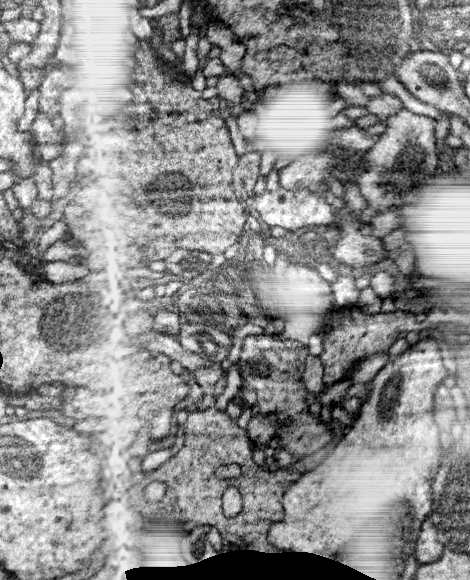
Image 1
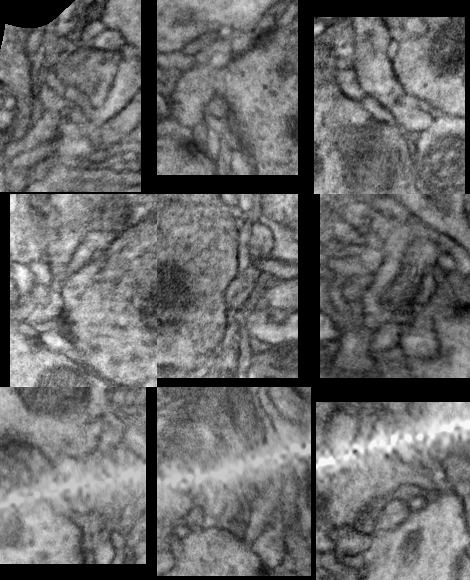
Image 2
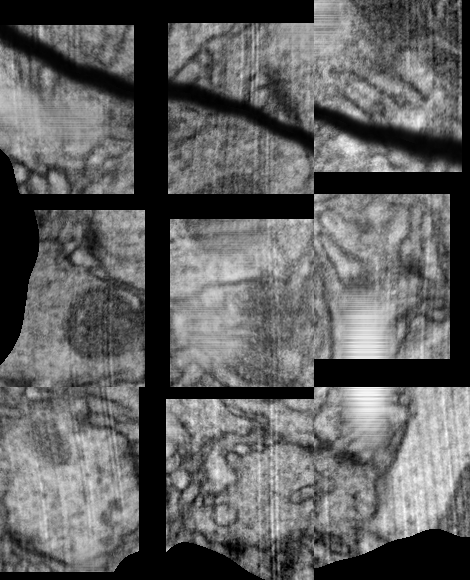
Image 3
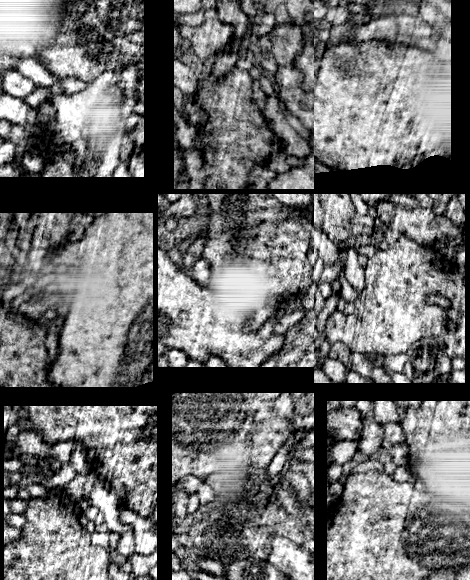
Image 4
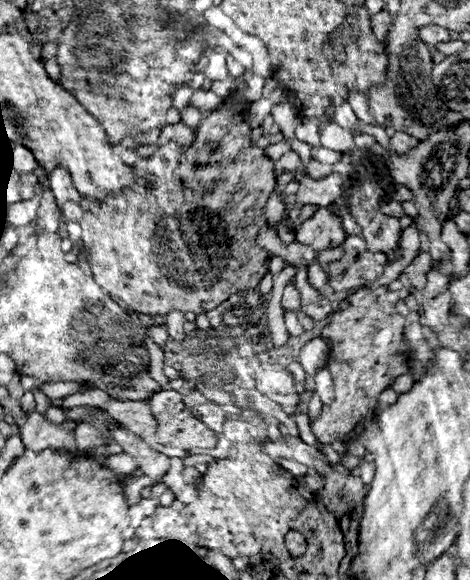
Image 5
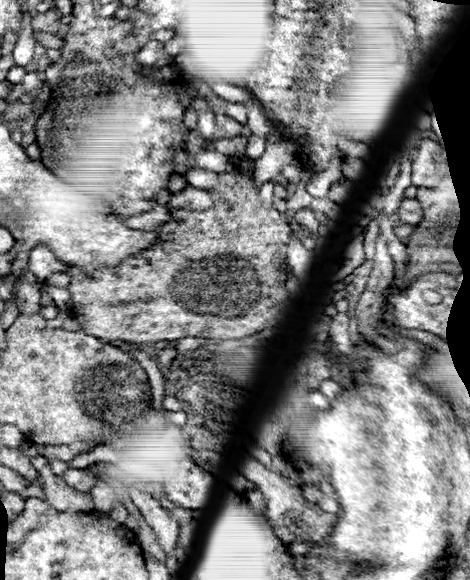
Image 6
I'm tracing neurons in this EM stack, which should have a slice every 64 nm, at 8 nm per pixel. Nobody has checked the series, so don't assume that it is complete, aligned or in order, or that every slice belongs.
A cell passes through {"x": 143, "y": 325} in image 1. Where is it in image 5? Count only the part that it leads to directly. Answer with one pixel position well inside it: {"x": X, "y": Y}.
{"x": 134, "y": 415}

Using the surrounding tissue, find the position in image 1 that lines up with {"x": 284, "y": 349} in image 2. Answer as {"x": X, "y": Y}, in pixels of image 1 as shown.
{"x": 308, "y": 236}

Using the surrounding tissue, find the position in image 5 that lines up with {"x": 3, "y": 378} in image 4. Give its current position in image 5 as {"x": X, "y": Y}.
{"x": 304, "y": 574}

